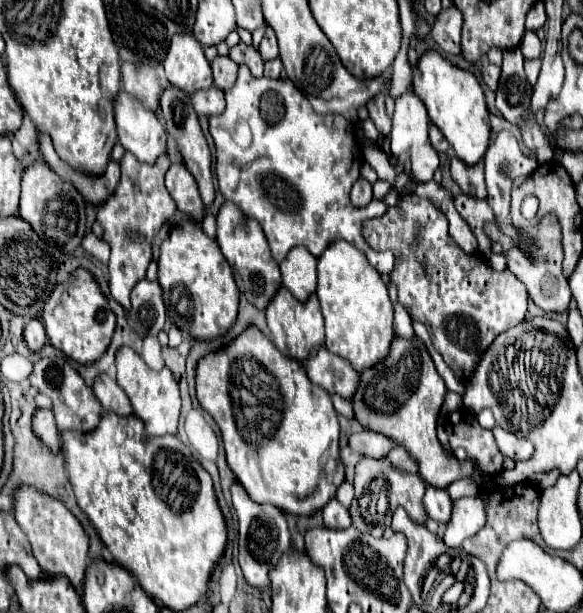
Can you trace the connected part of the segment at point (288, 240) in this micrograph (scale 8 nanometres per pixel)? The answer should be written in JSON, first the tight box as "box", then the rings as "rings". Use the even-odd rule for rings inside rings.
{"box":[210,65,392,275],"rings":[[[240,65],[234,87],[226,91],[224,113],[210,117],[210,135],[216,145],[216,179],[220,193],[238,209],[242,209],[246,217],[260,223],[276,263],[282,263],[288,251],[296,245],[302,245],[314,257],[320,257],[326,245],[340,237],[354,243],[380,275],[388,275],[392,271],[392,253],[374,251],[360,233],[368,219],[384,215],[388,207],[378,199],[362,209],[356,209],[350,203],[350,189],[358,179],[358,169],[354,163],[358,155],[358,143],[354,139],[352,123],[342,117],[318,115],[306,97],[294,87],[294,83],[290,83],[290,79],[256,79],[246,65]]]}

